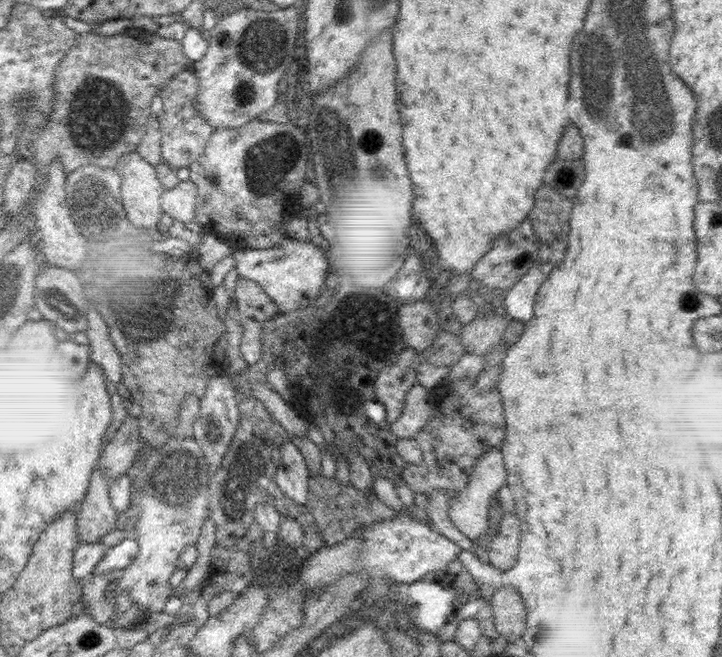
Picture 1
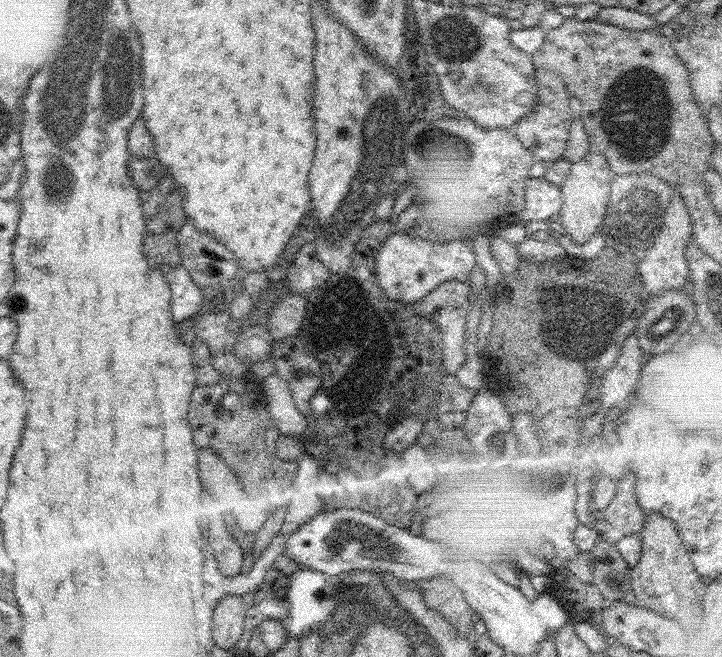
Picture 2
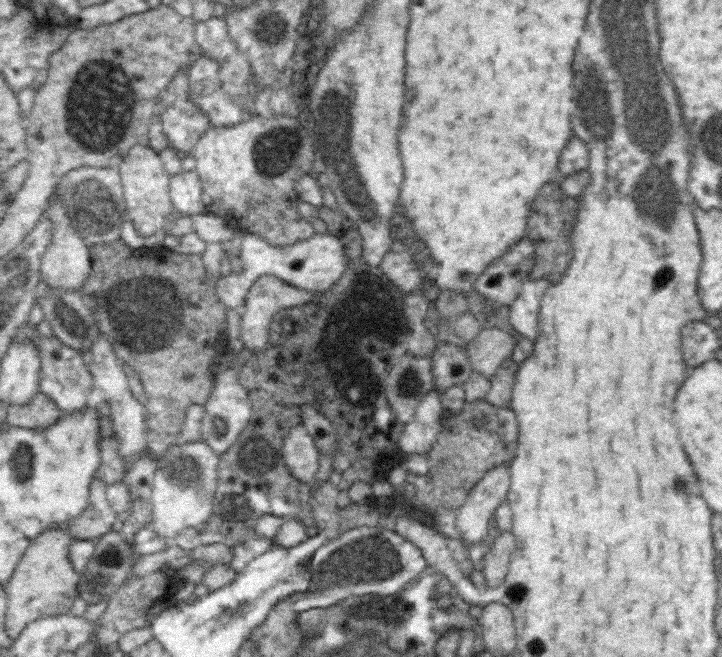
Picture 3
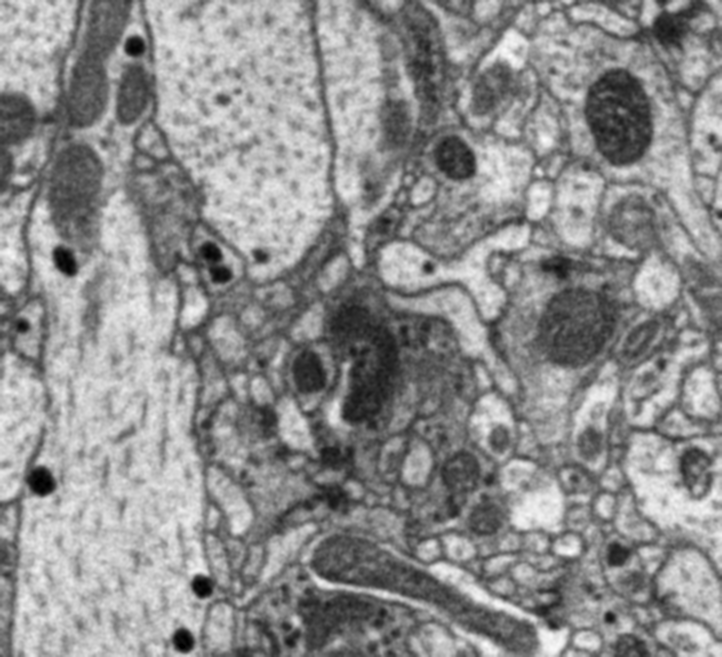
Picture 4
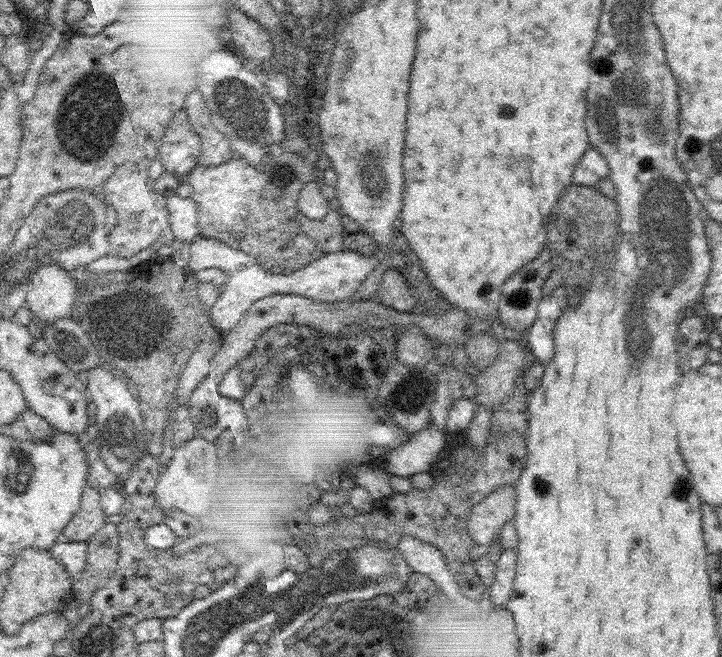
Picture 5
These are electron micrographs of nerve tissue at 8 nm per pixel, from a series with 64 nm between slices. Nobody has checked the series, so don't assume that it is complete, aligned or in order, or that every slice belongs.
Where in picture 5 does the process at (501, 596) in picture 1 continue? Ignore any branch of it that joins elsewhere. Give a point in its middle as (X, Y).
(501, 652)

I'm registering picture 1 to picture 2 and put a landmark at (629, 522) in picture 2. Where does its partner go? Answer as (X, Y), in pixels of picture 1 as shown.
(88, 534)

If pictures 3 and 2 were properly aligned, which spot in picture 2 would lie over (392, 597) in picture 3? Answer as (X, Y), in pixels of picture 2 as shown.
(330, 580)

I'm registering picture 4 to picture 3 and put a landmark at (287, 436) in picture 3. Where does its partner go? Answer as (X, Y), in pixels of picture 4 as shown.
(434, 452)

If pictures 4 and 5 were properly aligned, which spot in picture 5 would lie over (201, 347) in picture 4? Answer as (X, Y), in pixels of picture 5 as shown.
(526, 369)

